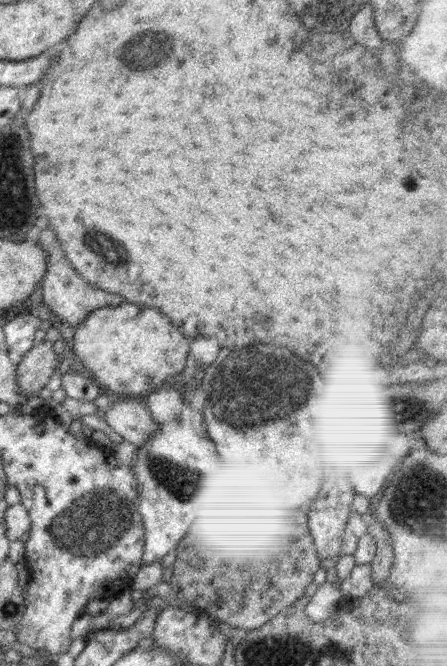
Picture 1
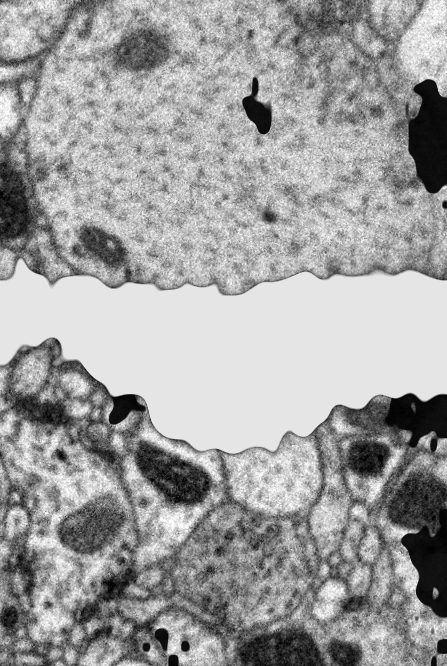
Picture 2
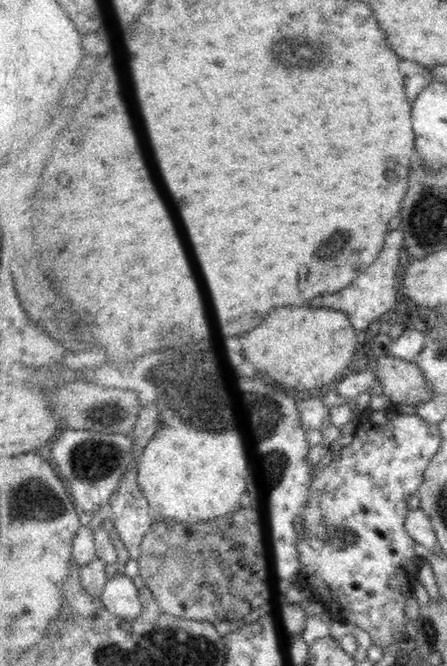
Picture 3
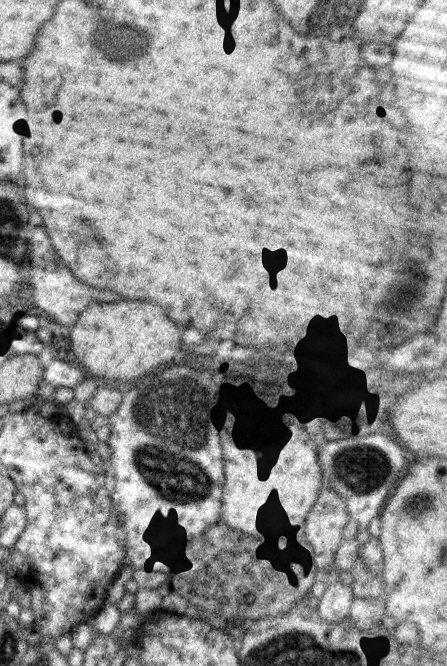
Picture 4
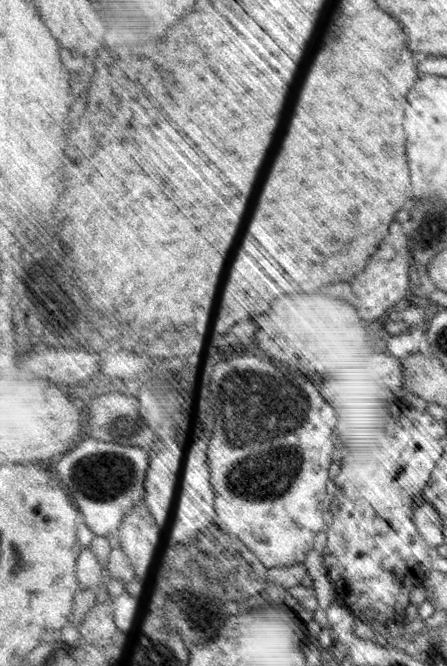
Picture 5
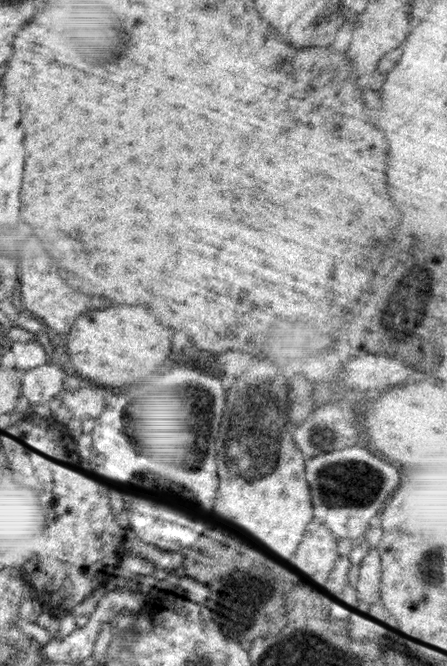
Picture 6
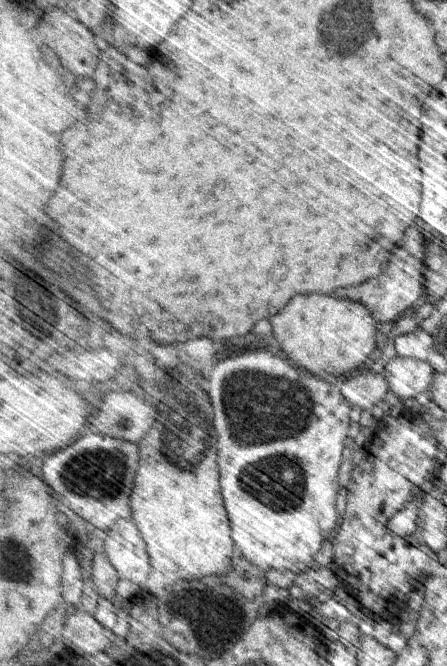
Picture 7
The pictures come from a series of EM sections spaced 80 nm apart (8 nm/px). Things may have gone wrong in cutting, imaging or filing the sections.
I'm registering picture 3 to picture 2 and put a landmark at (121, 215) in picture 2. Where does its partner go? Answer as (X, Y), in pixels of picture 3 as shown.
(312, 219)

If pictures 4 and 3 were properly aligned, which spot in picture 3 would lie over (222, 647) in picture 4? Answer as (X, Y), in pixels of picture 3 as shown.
(240, 643)

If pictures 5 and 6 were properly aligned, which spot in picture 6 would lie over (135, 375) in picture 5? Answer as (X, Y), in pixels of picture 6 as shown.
(320, 382)

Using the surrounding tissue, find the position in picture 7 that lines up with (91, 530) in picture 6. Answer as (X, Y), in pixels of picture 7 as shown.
(361, 542)

